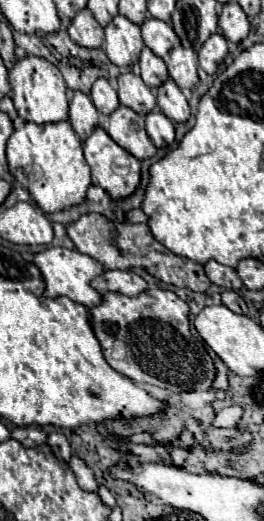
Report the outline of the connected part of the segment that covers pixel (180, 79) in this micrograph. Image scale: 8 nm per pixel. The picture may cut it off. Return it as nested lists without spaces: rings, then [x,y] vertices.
[[[182,46],[172,48],[172,52],[166,56],[166,66],[170,78],[180,90],[192,90],[198,84],[198,56],[194,50],[186,50]]]

